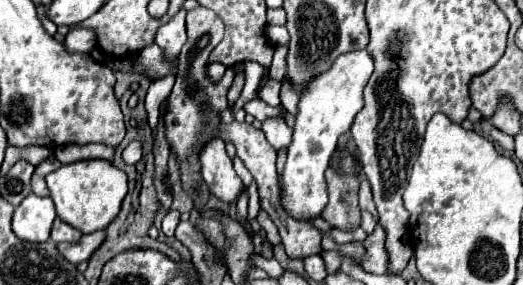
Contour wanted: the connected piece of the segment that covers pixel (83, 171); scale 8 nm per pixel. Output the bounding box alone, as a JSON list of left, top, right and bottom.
[45,160,127,234]

